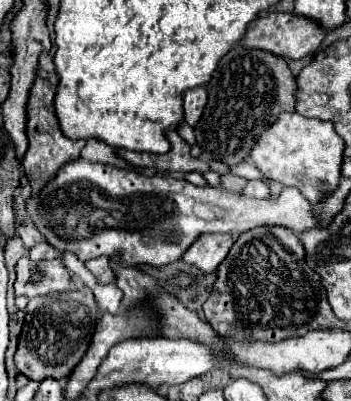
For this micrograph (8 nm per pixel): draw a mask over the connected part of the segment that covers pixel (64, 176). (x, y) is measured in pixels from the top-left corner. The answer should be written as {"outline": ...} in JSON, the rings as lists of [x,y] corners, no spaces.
{"outline":[[[81,157],[65,163],[45,185],[45,191],[47,193],[39,191],[37,195],[31,195],[25,201],[25,211],[29,221],[39,229],[39,233],[51,247],[61,253],[71,251],[79,261],[89,261],[101,255],[113,259],[117,255],[125,267],[139,267],[145,263],[151,267],[161,267],[173,263],[191,247],[197,237],[205,233],[225,233],[237,237],[265,225],[287,227],[293,233],[303,233],[305,229],[311,229],[319,223],[313,213],[313,203],[305,201],[305,197],[295,187],[283,187],[277,197],[269,195],[265,199],[255,199],[237,191],[227,191],[225,187],[195,187],[193,183],[183,179],[161,175],[147,177],[145,173],[139,173],[135,169],[117,169],[115,165],[91,163]]]}

